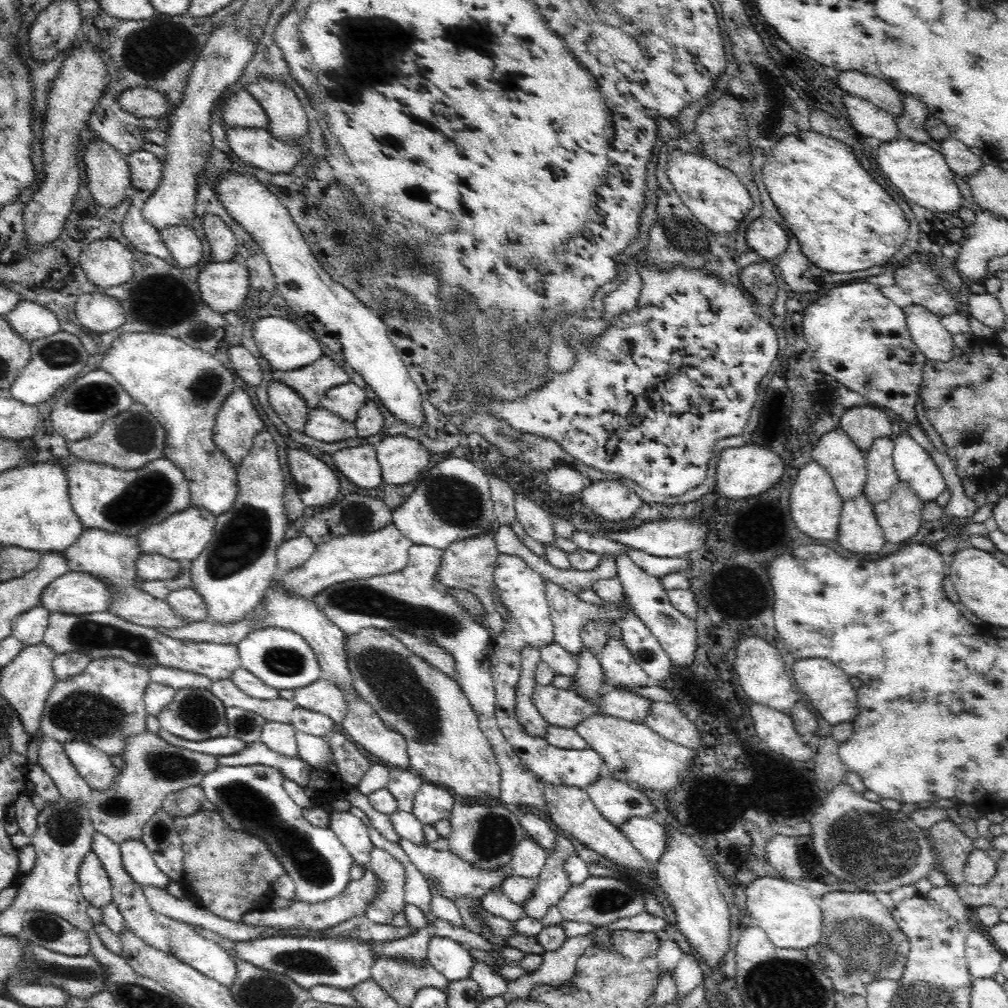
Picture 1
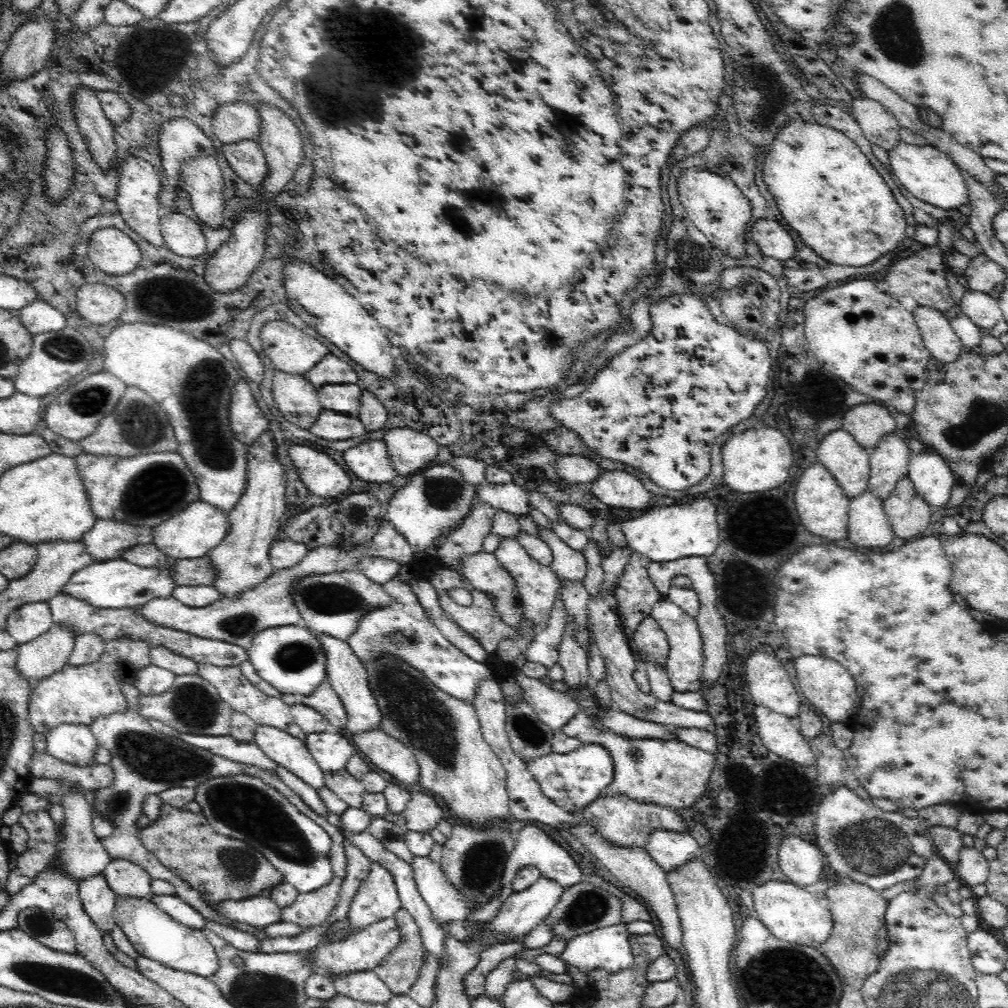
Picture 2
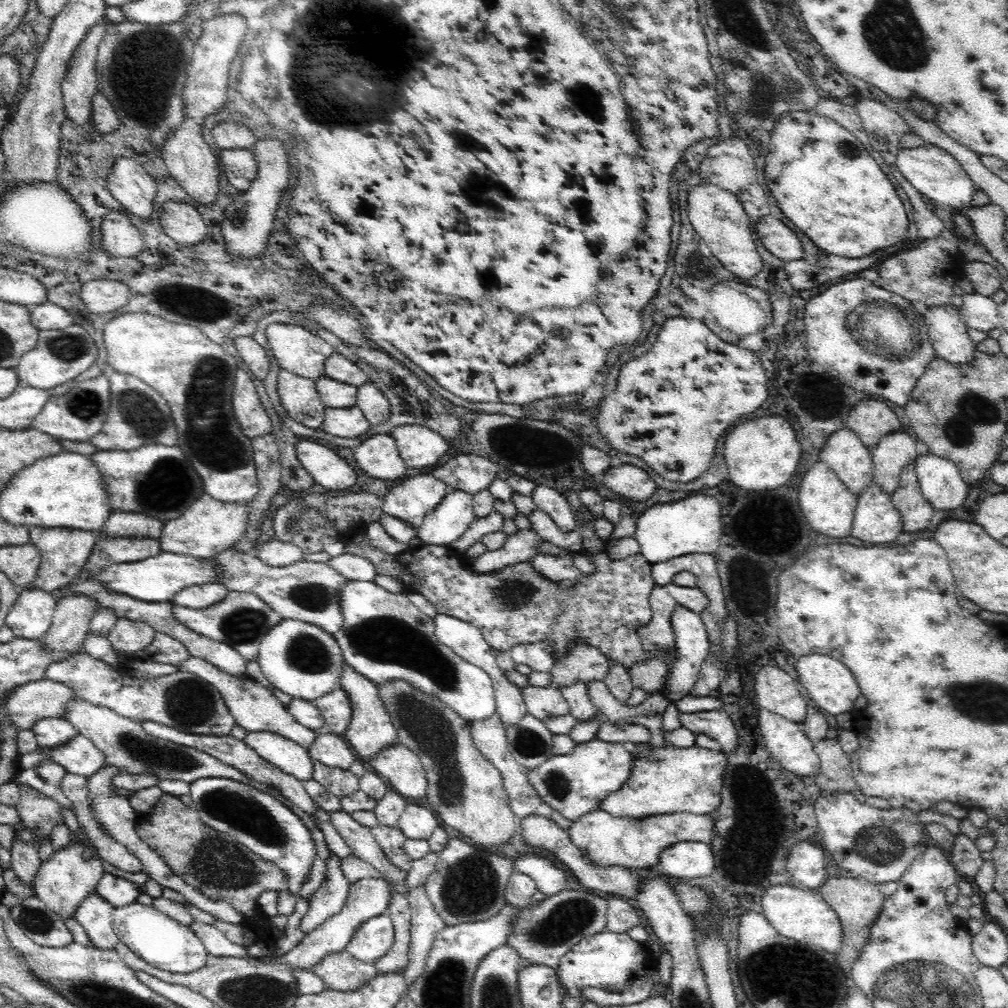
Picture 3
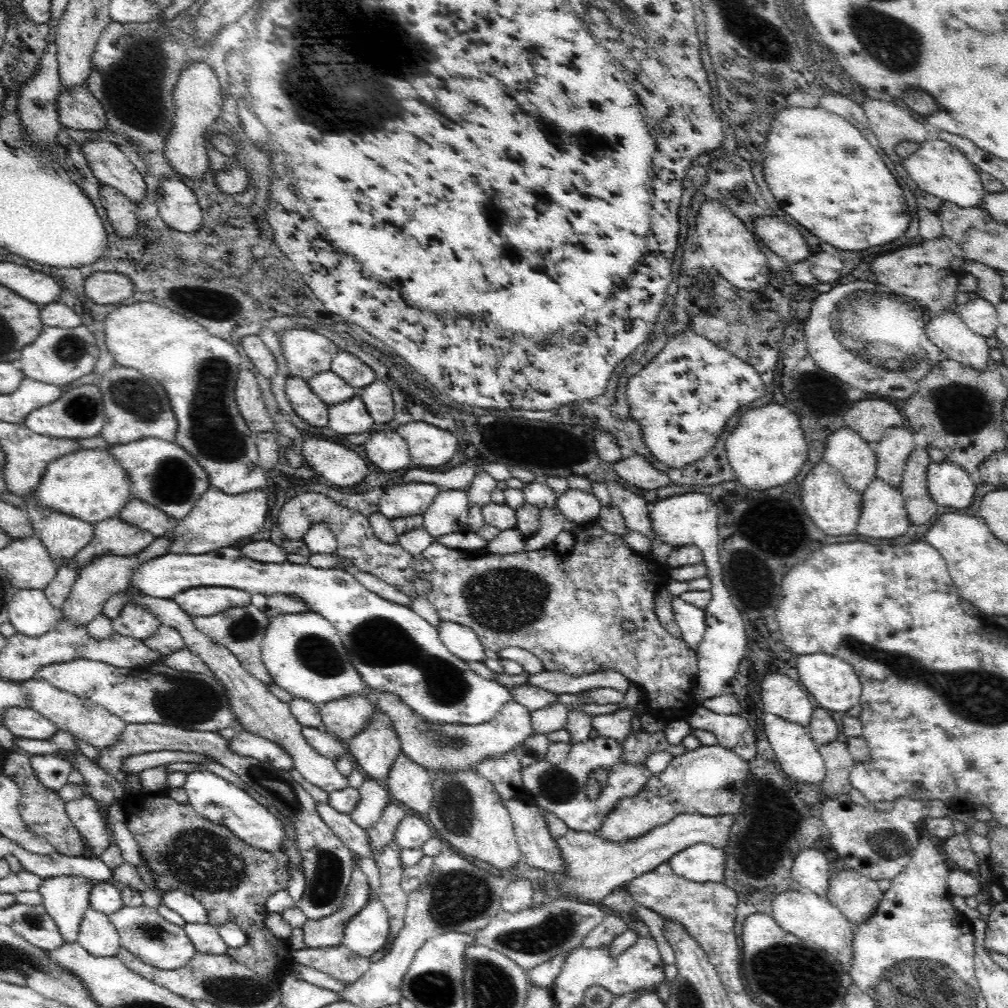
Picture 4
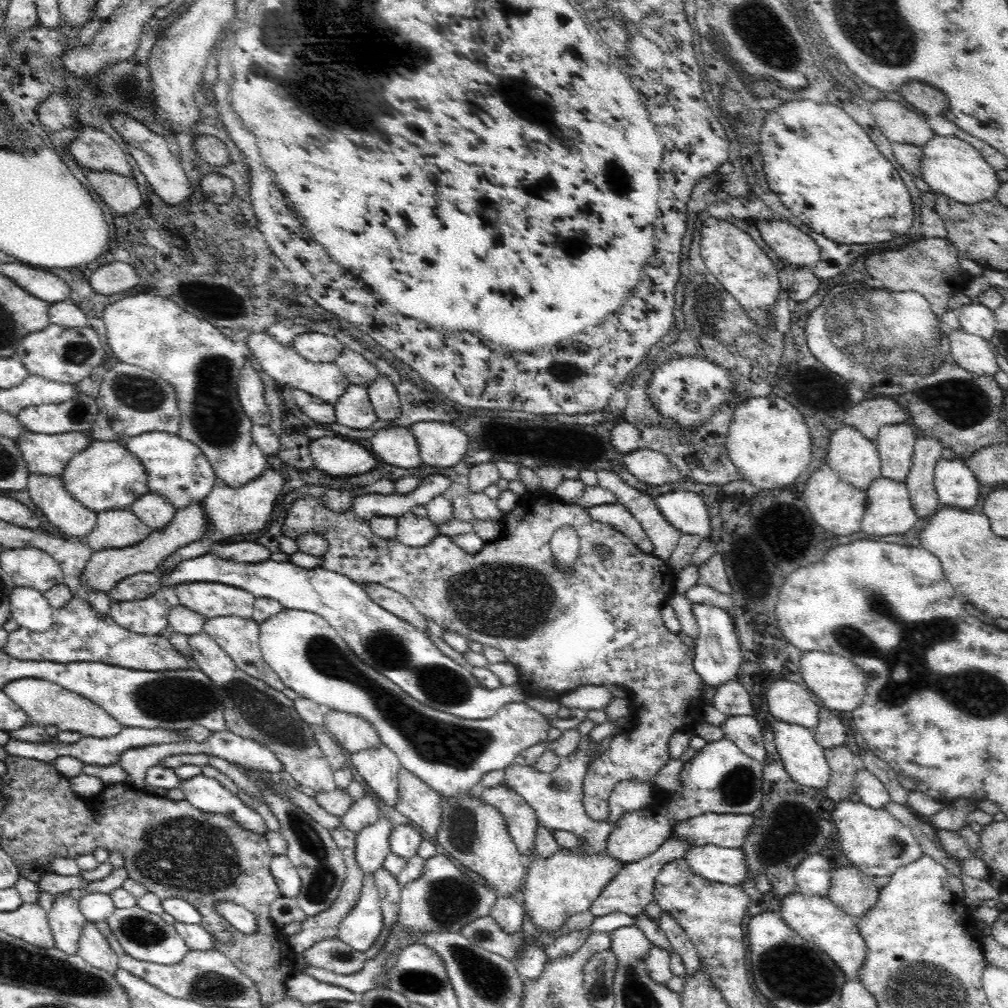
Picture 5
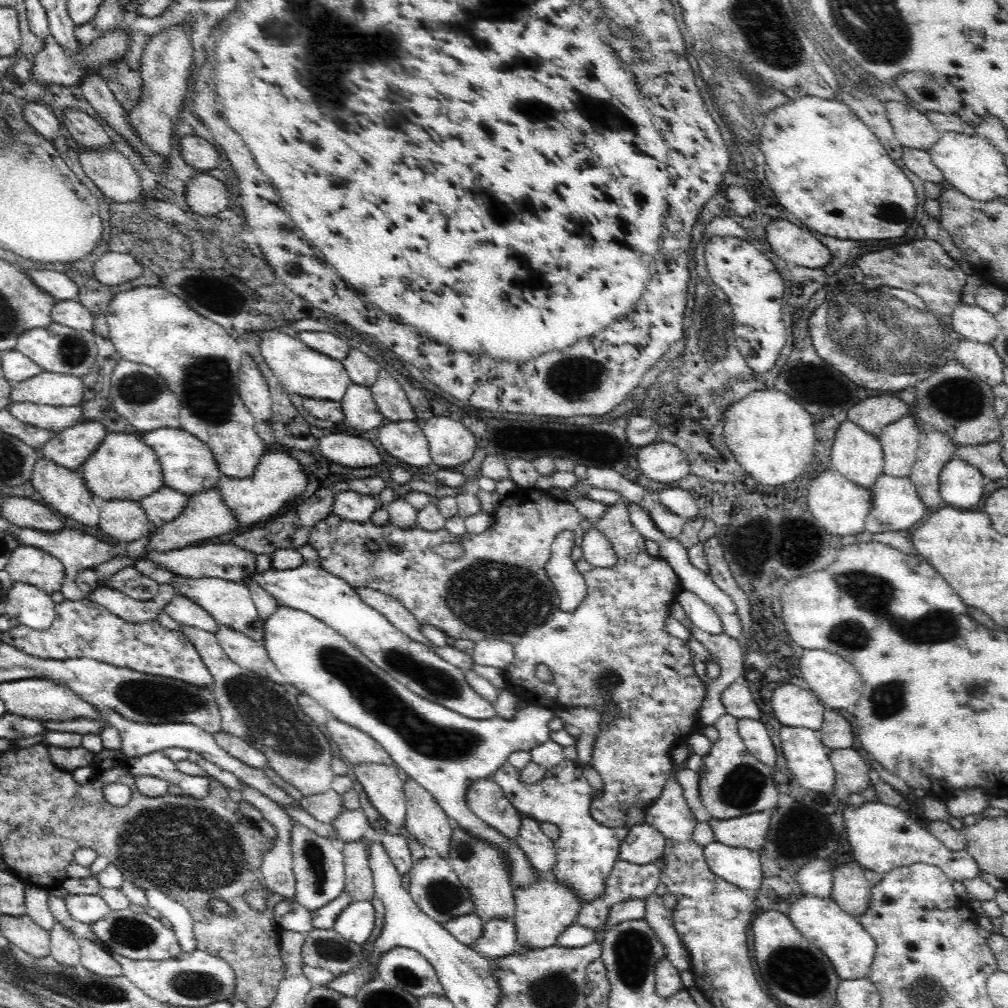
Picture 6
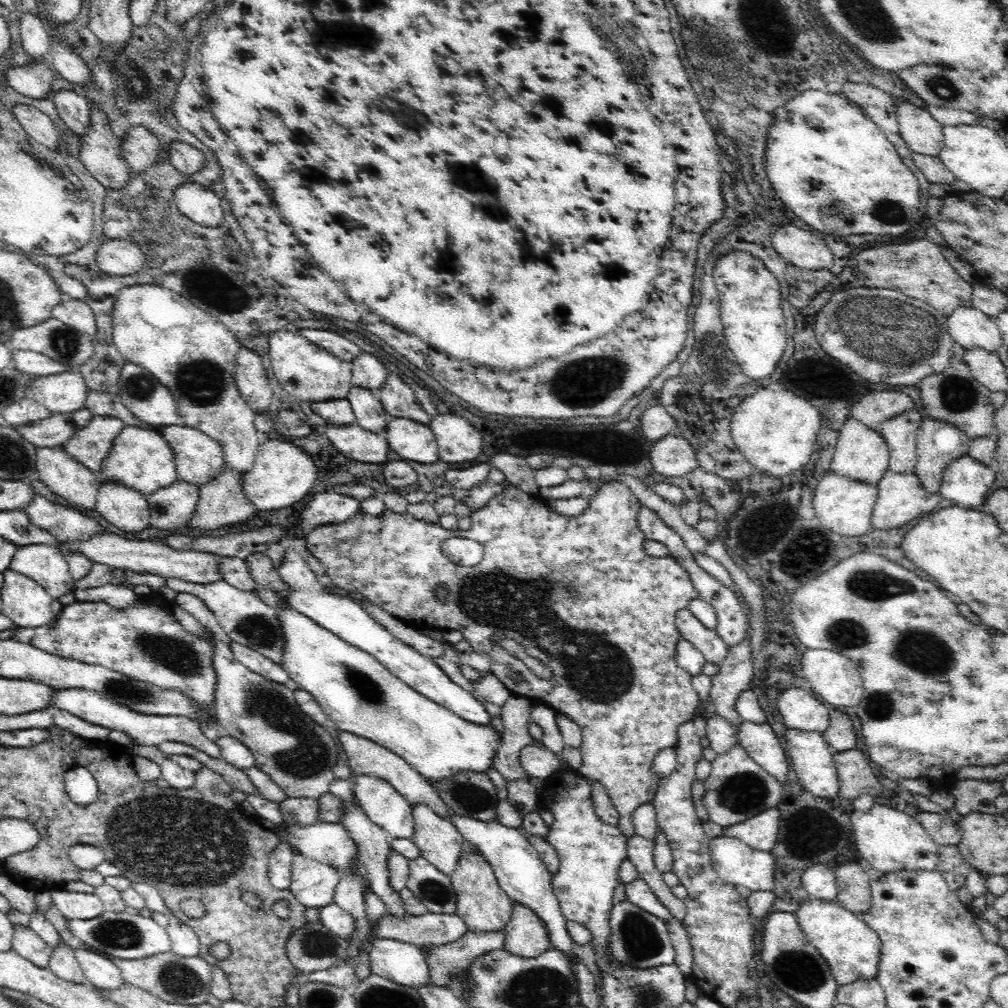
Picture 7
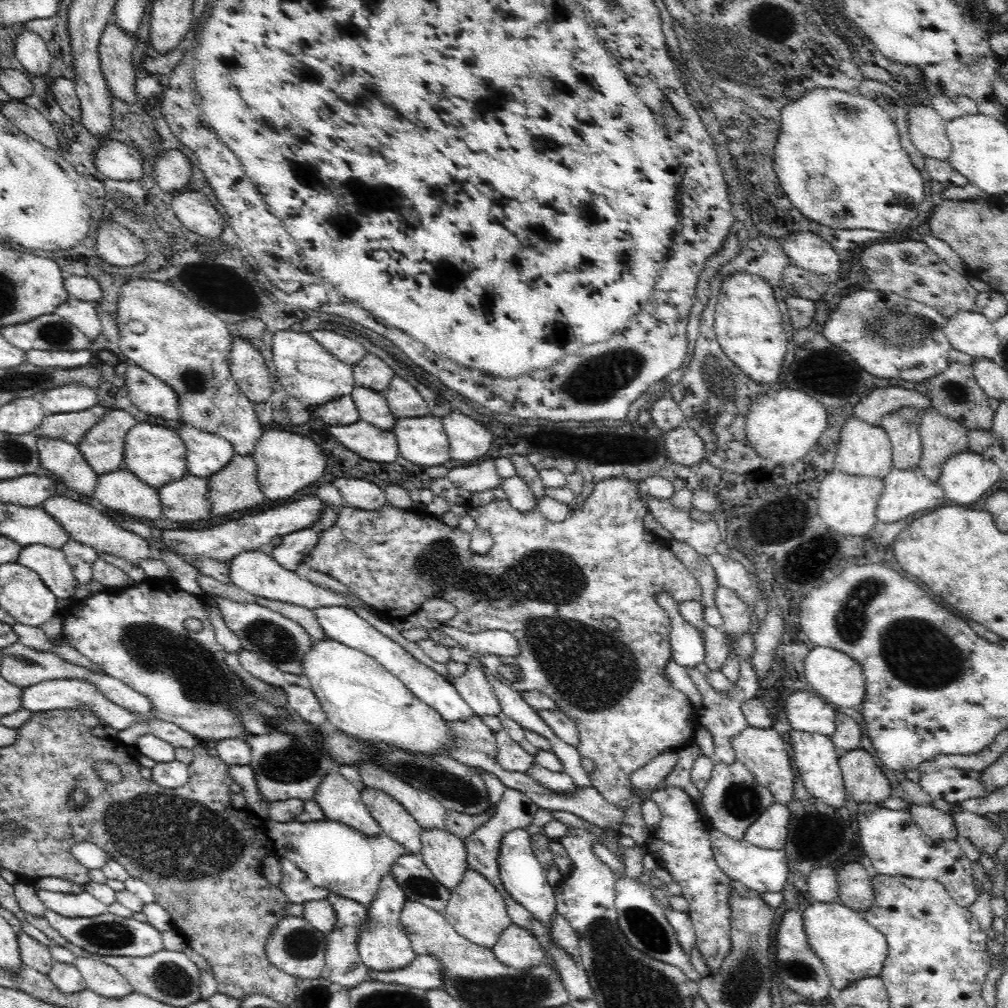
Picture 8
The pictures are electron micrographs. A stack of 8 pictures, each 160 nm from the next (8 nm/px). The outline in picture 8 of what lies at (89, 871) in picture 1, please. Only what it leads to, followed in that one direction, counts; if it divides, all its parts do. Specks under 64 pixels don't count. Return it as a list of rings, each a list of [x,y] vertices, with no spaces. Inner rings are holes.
[[[76,958],[76,969],[81,973],[87,988],[103,998],[118,999],[133,994],[134,989],[112,966],[88,958]]]

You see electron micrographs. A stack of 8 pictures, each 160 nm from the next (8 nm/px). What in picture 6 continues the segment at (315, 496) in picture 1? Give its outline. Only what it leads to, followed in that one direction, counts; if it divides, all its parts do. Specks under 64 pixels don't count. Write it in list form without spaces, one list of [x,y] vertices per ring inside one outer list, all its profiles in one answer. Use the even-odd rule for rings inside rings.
[[[328,434],[320,438],[320,454],[336,464],[350,468],[372,468],[381,462],[380,454],[372,441],[350,434]]]

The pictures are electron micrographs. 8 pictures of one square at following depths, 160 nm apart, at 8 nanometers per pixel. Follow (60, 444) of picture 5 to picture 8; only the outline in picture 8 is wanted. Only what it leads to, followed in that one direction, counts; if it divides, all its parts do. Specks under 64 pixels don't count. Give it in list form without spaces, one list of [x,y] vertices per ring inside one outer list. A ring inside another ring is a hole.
[[[111,410],[85,434],[78,445],[96,475],[123,467],[126,435],[138,423],[127,410]]]

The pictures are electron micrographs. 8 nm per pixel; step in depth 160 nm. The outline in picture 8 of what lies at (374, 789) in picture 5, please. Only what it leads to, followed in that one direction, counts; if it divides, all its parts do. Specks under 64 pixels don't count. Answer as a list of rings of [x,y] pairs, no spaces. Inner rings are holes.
[[[366,787],[362,800],[384,834],[406,848],[406,852],[422,856],[421,830],[423,829],[396,799],[384,791]]]

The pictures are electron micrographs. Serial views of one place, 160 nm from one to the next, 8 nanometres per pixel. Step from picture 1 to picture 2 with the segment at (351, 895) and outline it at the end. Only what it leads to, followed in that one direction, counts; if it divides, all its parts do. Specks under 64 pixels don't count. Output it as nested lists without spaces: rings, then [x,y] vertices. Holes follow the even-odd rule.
[[[332,877],[328,884],[316,888],[312,892],[298,893],[296,900],[290,906],[281,908],[281,920],[308,927],[326,922],[328,914],[332,912],[334,902],[336,902],[340,882],[342,880]]]

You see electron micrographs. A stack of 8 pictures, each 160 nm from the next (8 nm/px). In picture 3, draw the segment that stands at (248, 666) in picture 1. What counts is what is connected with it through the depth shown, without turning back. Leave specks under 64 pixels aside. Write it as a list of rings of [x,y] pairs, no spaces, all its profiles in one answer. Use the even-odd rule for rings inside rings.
[[[281,619],[276,626],[265,634],[259,644],[259,655],[257,658],[263,675],[269,680],[271,688],[278,688],[284,694],[290,694],[293,699],[299,698],[314,702],[321,696],[338,689],[341,686],[340,677],[345,665],[343,652],[338,641],[332,634],[328,634],[315,624],[300,620]]]

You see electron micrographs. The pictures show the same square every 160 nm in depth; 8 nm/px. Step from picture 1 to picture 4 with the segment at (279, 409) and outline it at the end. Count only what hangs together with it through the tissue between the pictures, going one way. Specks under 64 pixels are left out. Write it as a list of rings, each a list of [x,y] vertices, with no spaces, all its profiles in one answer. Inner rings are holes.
[[[290,376],[285,386],[285,393],[292,408],[302,420],[310,426],[329,426],[329,406],[318,398],[303,378]]]

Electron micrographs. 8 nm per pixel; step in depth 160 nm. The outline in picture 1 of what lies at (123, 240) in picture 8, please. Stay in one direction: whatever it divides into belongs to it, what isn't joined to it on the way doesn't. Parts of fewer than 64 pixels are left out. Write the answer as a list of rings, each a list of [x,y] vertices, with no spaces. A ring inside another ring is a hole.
[[[82,292],[76,300],[77,319],[88,330],[110,332],[124,324],[124,310],[120,301],[100,292]]]

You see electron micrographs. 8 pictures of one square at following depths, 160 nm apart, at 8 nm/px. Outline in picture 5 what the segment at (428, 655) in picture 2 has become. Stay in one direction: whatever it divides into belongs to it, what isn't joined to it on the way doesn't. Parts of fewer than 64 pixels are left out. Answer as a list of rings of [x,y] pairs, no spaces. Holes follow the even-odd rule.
[[[206,553],[202,556],[180,562],[171,573],[161,576],[162,586],[178,587],[186,582],[221,582],[252,594],[255,598],[270,598],[276,600],[284,609],[305,610],[320,615],[324,620],[348,643],[355,655],[372,666],[380,674],[388,677],[396,686],[399,686],[414,700],[442,712],[448,712],[458,718],[470,720],[484,720],[497,713],[504,705],[511,702],[525,702],[524,691],[518,683],[512,686],[501,686],[494,690],[488,690],[472,675],[470,669],[462,666],[442,654],[436,645],[410,624],[400,620],[396,615],[384,610],[384,607],[375,604],[364,591],[363,586],[358,585],[347,576],[322,568],[312,570],[300,568],[290,561],[272,561],[271,559],[256,564],[234,563],[218,559],[214,553]]]

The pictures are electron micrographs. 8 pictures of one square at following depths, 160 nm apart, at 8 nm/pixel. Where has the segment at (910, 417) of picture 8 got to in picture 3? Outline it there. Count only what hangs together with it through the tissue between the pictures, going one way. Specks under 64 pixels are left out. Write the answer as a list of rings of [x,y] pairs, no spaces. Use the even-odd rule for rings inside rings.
[[[900,430],[883,436],[872,450],[873,482],[888,495],[898,489],[902,470],[918,458],[916,442]]]

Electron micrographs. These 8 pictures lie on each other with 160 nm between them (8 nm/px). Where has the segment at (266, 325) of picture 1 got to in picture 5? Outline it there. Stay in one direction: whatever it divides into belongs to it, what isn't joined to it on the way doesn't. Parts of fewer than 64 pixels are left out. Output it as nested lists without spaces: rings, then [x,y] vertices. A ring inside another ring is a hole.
[[[319,332],[301,333],[291,346],[310,362],[335,362],[345,347],[336,337]]]

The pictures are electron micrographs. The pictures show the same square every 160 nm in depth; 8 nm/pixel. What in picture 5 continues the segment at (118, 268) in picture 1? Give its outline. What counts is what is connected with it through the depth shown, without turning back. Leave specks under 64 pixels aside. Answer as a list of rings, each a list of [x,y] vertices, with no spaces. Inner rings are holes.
[[[85,170],[86,178],[116,214],[130,214],[142,204],[142,195],[132,176]]]

